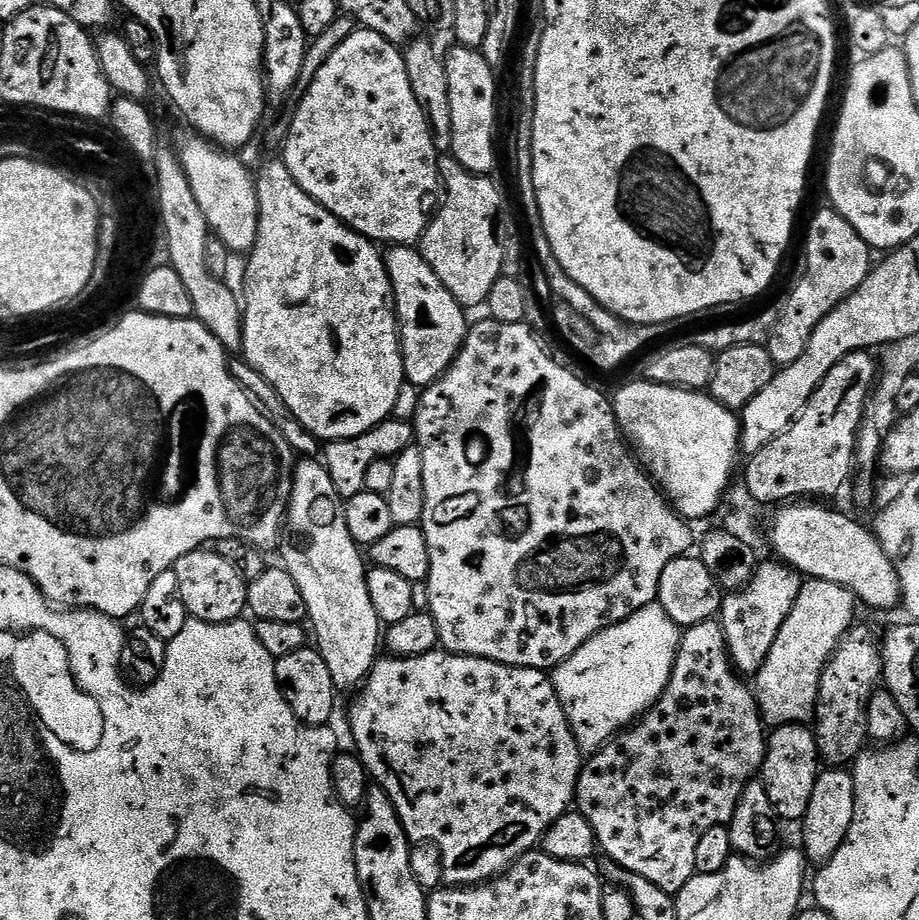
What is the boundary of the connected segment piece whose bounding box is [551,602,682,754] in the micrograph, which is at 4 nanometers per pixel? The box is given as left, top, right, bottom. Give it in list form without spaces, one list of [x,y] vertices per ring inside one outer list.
[[[653,602],[637,612],[631,612],[622,622],[594,634],[554,669],[551,673],[552,685],[556,687],[562,710],[570,722],[581,753],[600,751],[617,732],[624,731],[655,704],[672,677],[681,635],[682,629],[672,621],[670,614],[666,614],[658,602]]]

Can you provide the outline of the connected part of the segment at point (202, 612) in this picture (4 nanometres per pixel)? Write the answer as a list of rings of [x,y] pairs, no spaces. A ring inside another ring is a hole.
[[[197,550],[178,558],[175,569],[178,574],[178,590],[186,610],[193,620],[207,624],[229,624],[245,615],[248,606],[249,581],[226,558],[214,550]]]

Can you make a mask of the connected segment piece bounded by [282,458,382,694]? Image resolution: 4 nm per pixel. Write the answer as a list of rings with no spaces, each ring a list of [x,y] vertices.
[[[316,458],[301,459],[292,469],[292,493],[286,517],[286,539],[282,544],[282,566],[290,574],[290,578],[294,578],[298,591],[302,594],[302,602],[306,602],[307,623],[310,628],[312,623],[312,628],[316,631],[314,647],[322,654],[322,659],[330,670],[330,678],[334,678],[337,693],[352,694],[363,685],[364,679],[376,664],[376,651],[382,648],[382,625],[374,610],[374,602],[370,602],[370,590],[366,590],[368,568],[366,560],[364,564],[360,557],[361,545],[351,536],[347,526],[345,503],[338,490],[334,490],[334,482],[324,463]]]

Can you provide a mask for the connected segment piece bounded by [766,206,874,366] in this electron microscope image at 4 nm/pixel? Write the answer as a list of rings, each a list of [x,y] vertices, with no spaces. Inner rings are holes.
[[[825,206],[808,224],[808,245],[804,248],[804,273],[792,288],[784,309],[779,309],[776,324],[766,340],[768,353],[777,366],[802,358],[810,334],[844,299],[862,284],[874,267],[873,249],[868,247],[858,230],[842,218],[835,208]]]

